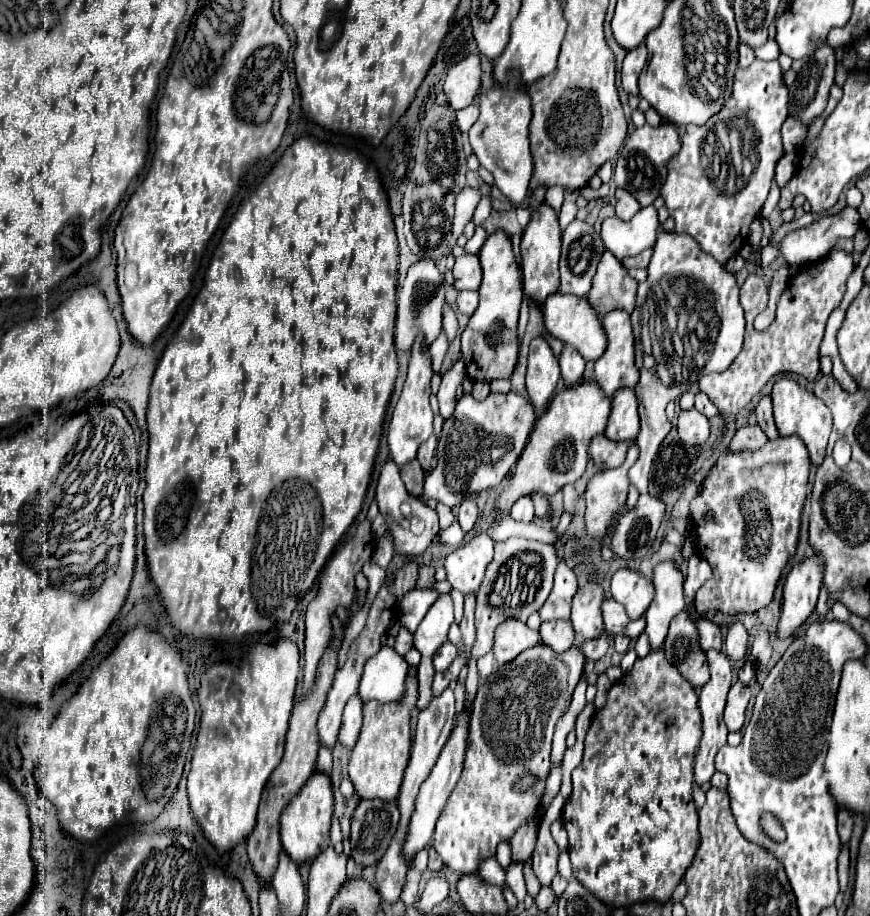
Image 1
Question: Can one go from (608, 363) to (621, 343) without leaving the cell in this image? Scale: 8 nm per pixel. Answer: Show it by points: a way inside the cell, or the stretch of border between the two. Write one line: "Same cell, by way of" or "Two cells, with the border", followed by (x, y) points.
Same cell, by way of (613, 352)

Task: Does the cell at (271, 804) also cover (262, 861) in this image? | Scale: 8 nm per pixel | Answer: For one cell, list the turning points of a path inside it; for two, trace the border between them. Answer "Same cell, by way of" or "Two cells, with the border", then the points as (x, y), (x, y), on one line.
Same cell, by way of (259, 851)

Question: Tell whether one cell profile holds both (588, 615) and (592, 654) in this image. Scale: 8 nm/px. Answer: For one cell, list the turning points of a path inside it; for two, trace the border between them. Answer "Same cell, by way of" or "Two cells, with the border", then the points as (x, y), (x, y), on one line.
Two cells, with the border (579, 641), (582, 639), (593, 639), (602, 632), (602, 629), (605, 629)

